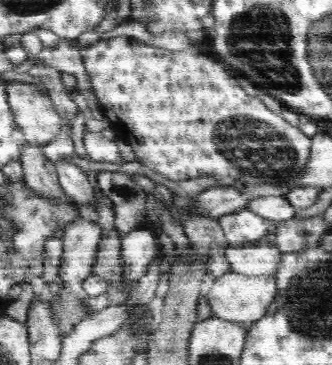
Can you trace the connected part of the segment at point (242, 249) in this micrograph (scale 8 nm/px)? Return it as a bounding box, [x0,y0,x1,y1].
[225,238,282,276]

